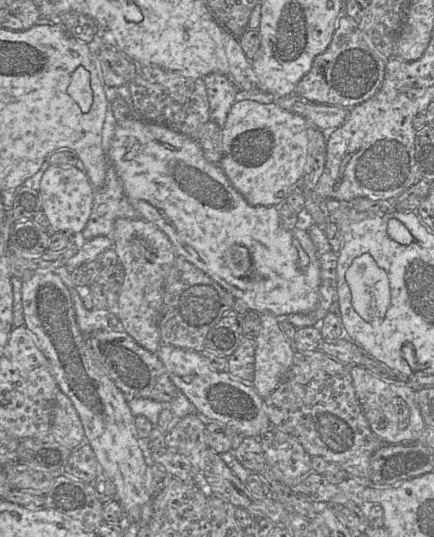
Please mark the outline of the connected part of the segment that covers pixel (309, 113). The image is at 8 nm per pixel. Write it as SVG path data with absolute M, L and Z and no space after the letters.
M297 94L288 96L274 95L274 102L271 103L304 117L321 130L339 128L349 114L349 109L347 108L316 103Z

